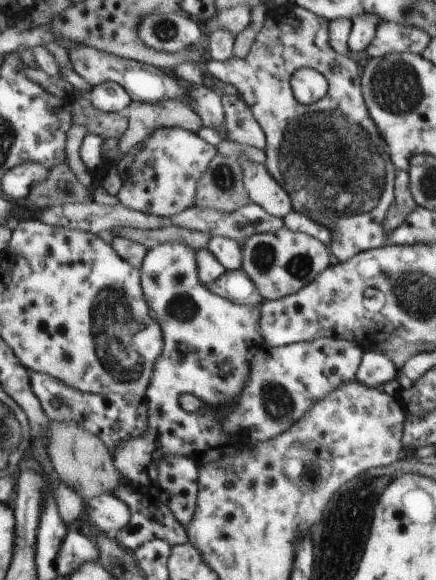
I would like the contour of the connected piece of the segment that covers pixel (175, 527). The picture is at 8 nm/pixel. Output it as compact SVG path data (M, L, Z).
M124 476L123 484L125 484L125 503L133 509L133 519L127 528L123 528L114 536L125 548L135 552L153 539L163 539L171 543L172 546L190 542L186 527L174 516L172 509L167 504L162 504L159 501L156 488L143 483L138 484L127 476Z

